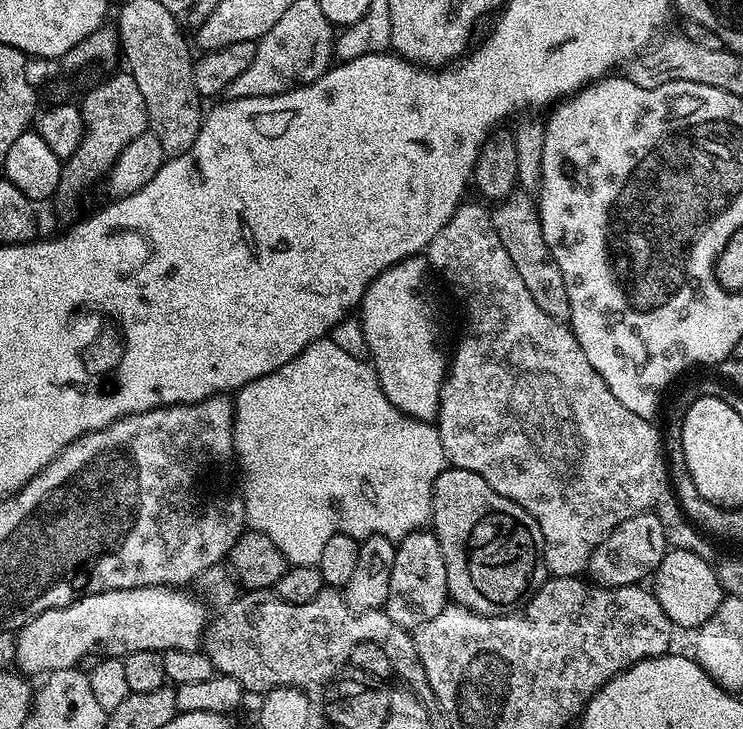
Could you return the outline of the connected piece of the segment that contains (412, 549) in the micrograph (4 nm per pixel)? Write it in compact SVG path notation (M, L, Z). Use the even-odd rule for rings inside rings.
M435 531L412 532L396 544L394 568L390 575L389 597L383 606L390 622L400 628L415 630L430 622L450 602L446 582L446 558L442 558L442 546Z

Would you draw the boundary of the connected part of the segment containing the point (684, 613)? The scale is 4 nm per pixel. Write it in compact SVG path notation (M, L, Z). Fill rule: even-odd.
M676 546L669 547L668 553L656 567L650 588L662 606L662 610L666 610L666 614L672 619L677 629L696 630L700 628L715 614L719 604L726 597L717 569L711 568L698 553L691 552L688 548L676 548Z

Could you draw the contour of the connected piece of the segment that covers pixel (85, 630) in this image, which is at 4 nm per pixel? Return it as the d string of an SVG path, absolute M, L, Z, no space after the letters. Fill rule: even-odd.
M163 584L106 590L84 596L69 608L46 610L15 633L15 667L25 677L44 678L50 672L77 667L81 658L92 653L104 658L123 658L134 654L134 650L195 652L209 627L210 609L199 595L189 592Z

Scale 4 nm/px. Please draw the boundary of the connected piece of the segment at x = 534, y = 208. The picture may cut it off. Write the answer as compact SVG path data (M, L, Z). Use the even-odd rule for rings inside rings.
M523 190L511 192L507 198L499 201L491 209L494 230L498 230L498 238L510 254L516 269L522 274L526 288L534 294L534 300L550 318L561 322L570 317L570 298L566 298L566 282L562 282L562 270L558 270L558 262L554 262L554 254L542 234L540 209L537 201Z

